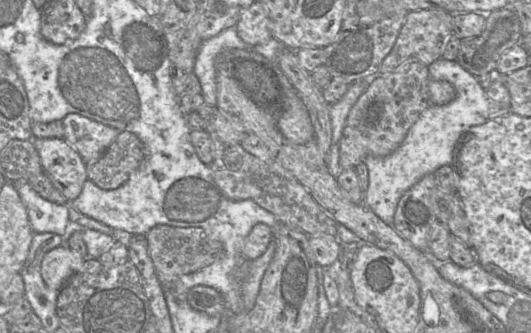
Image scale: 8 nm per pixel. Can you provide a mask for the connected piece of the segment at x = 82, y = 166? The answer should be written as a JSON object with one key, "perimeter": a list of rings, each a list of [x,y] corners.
{"perimeter":[[[32,138],[41,165],[53,186],[67,199],[75,200],[85,181],[86,164],[64,138]]]}

